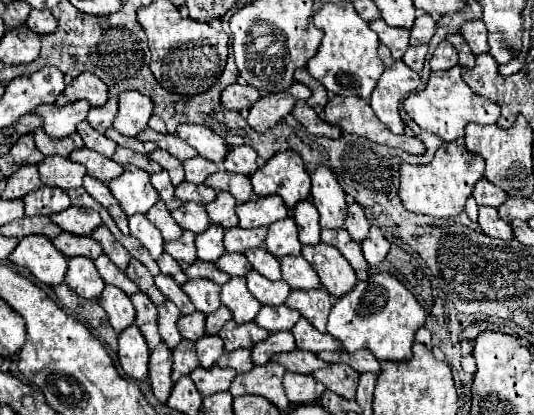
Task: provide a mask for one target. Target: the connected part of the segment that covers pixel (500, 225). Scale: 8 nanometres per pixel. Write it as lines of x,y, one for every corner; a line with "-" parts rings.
480,207
478,209
478,225
490,237
498,237
498,239
504,239
504,241
514,237
512,229
510,229
510,223
500,219
500,215
494,207

